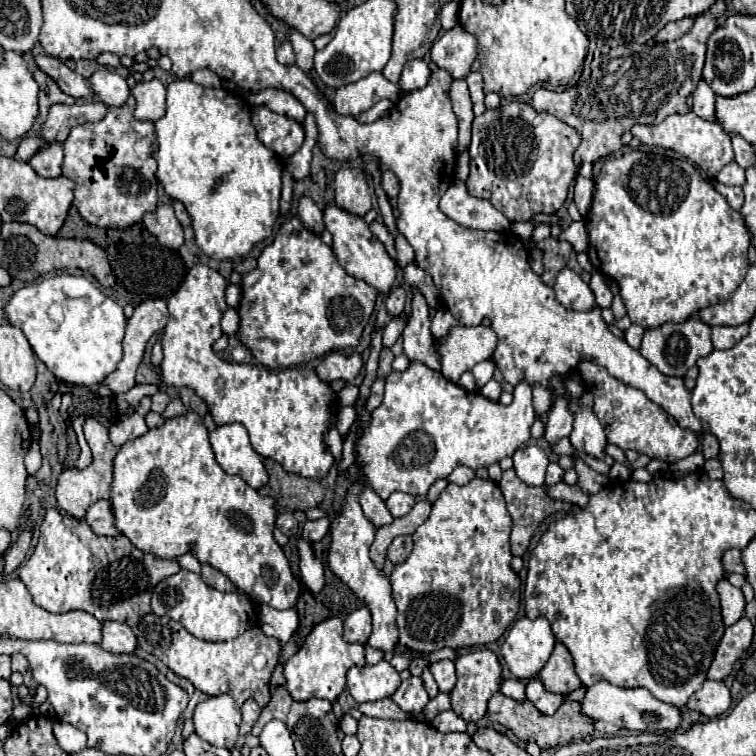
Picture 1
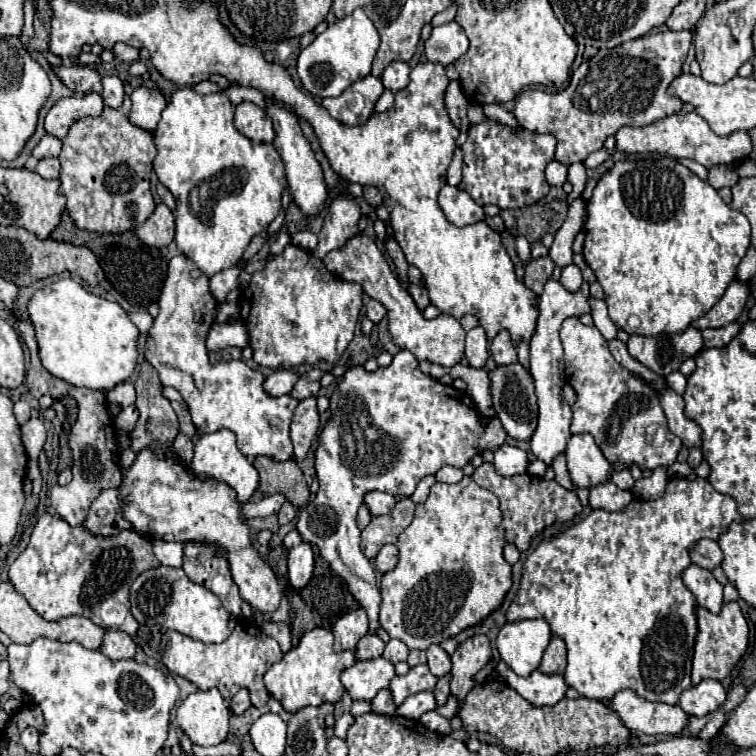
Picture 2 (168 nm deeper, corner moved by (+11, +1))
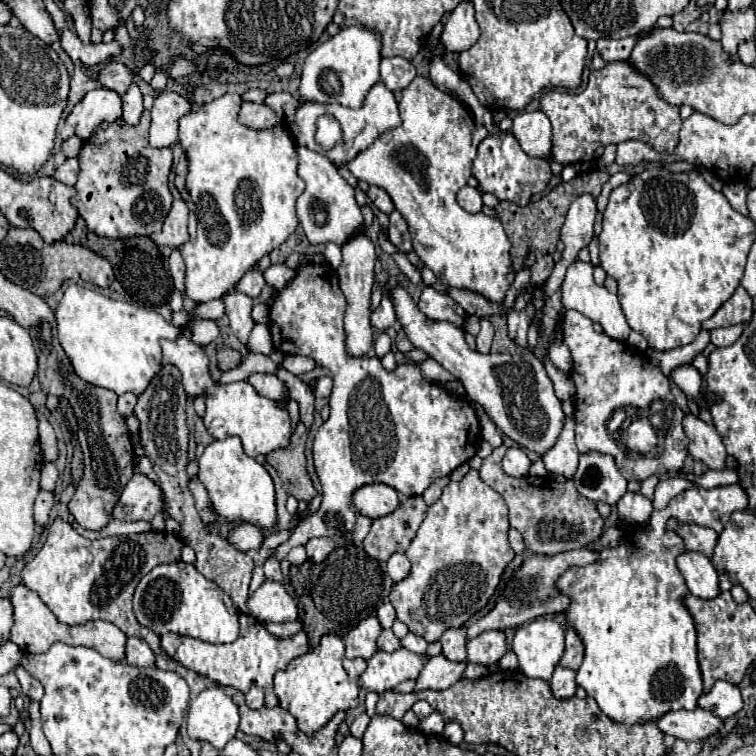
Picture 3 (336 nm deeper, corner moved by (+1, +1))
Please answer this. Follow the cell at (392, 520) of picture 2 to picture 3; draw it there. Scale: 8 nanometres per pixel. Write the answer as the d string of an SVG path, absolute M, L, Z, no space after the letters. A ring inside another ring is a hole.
M411 496L389 516L373 520L371 530L363 540L365 552L379 562L387 562L395 552L405 554L425 518L425 512L427 504L423 498Z

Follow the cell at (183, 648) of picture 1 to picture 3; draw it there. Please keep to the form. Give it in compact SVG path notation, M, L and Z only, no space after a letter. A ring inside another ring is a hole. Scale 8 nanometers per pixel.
M241 614L239 622L241 626L239 638L233 644L213 646L213 644L205 644L203 640L195 640L189 636L165 634L165 636L161 636L161 646L173 660L177 660L185 668L189 668L189 670L193 670L193 672L197 672L197 674L221 684L221 686L233 686L241 692L247 692L251 686L263 688L265 690L265 704L269 708L273 708L279 704L277 696L273 692L273 676L277 670L285 670L293 658L309 652L307 634L301 630L293 636L277 638L265 630L265 624L261 624L259 620L255 620L247 614Z

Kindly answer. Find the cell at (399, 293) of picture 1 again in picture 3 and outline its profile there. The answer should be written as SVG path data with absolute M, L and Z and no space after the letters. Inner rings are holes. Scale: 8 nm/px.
M383 294L381 304L371 314L371 326L383 332L383 330L391 328L393 324L395 324L395 308L393 308L393 302L389 300L389 296Z

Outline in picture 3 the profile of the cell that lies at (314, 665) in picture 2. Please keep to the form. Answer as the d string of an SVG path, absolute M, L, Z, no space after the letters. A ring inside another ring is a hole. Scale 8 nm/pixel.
M327 634L321 638L321 644L317 648L291 660L285 672L275 674L275 694L279 698L279 706L285 708L297 720L297 726L303 734L313 736L337 712L357 706L357 680L365 672L365 668L367 662L363 658L349 660L345 656L345 644L339 636Z

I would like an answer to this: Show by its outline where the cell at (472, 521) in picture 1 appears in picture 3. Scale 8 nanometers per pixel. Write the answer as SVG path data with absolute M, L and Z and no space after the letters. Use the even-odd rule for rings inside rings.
M471 468L459 482L449 482L441 498L429 506L427 516L407 550L411 574L403 582L395 584L389 594L389 600L397 610L397 618L427 642L437 642L447 628L463 626L493 596L505 566L515 556L507 540L507 528L509 522L505 500L479 478L477 470Z

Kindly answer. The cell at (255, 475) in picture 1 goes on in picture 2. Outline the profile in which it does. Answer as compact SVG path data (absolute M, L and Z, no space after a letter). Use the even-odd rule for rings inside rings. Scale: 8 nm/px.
M217 430L213 434L203 434L197 444L195 444L195 456L191 460L191 472L197 474L199 478L215 478L227 482L231 488L237 492L237 500L241 504L249 502L253 492L259 486L259 474L253 468L253 464L239 452L237 448L237 436L231 430Z

